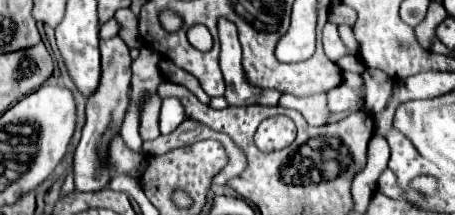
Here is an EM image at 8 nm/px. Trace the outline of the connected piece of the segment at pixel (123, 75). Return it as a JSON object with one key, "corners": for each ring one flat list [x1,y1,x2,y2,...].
{"corners":[[119,36,101,40,101,80,99,80,97,90,87,100,87,122,85,122,77,152,75,152,75,188,79,192,99,192,99,190,107,188,111,178,115,176,115,168,107,160,107,146,113,138,121,136,121,126,123,126,129,102,131,102,131,54,129,54,129,48]]}

